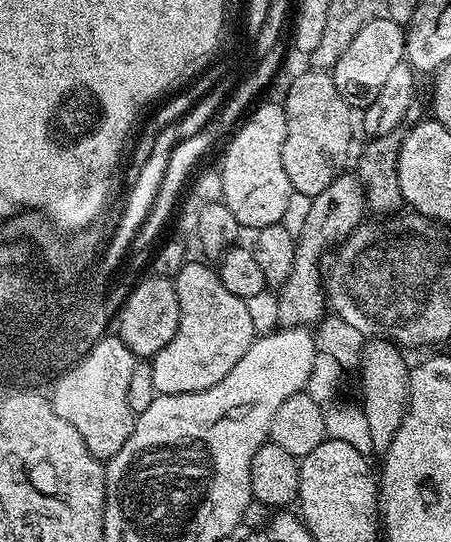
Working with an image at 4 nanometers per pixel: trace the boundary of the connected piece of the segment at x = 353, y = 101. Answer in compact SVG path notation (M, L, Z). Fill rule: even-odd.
M371 16L368 24L364 24L364 28L356 32L352 44L348 44L344 51L344 56L340 56L340 60L336 60L334 65L332 73L340 96L344 96L346 103L355 111L365 110L368 104L372 104L372 100L376 100L380 87L405 56L406 31L403 26L385 16Z

